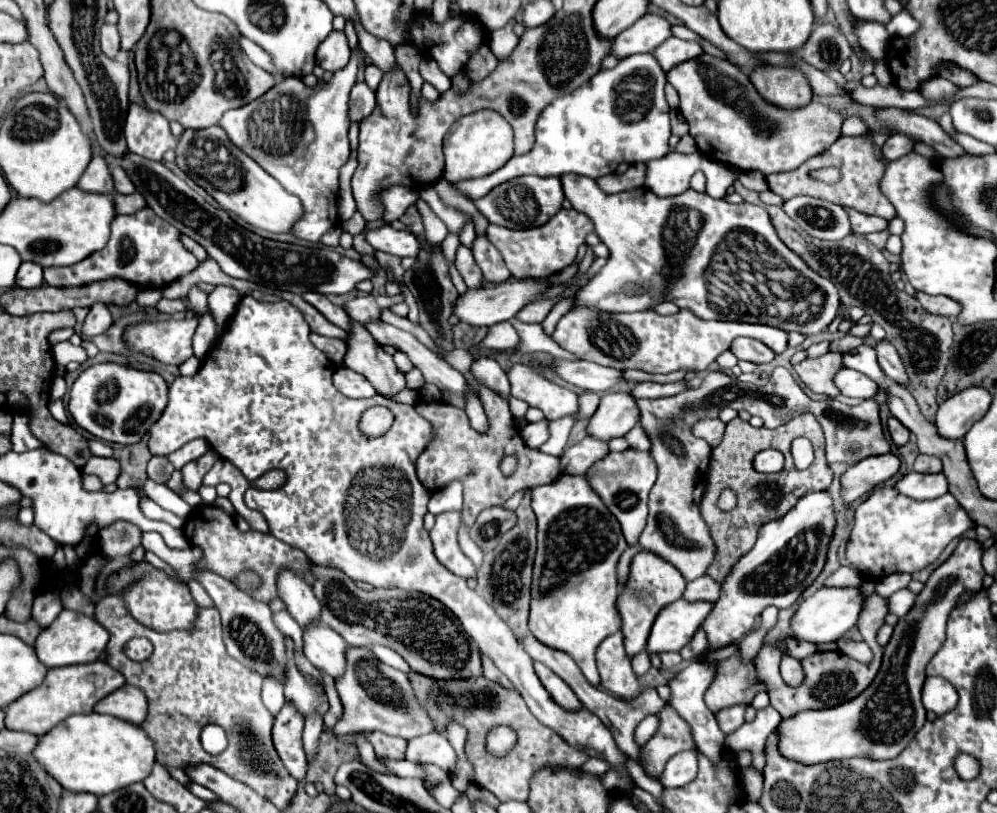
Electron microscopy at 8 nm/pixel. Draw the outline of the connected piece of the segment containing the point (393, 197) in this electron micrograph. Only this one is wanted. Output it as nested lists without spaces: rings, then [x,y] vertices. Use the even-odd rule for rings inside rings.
[[[388,186],[380,190],[378,200],[384,208],[384,214],[382,214],[384,222],[392,222],[392,220],[398,220],[406,212],[406,208],[418,200],[418,192],[408,186]]]

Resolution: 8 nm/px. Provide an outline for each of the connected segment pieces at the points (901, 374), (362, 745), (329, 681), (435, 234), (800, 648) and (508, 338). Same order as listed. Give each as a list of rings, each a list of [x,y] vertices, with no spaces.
[[[880,340],[880,342],[876,344],[876,352],[878,352],[878,364],[880,364],[880,368],[884,370],[884,374],[886,374],[890,380],[908,386],[906,370],[904,370],[904,364],[902,364],[896,348],[894,348],[888,340]]]
[[[363,732],[354,733],[354,743],[359,751],[362,762],[366,764],[366,766],[370,766],[372,770],[376,770],[376,772],[382,772],[382,774],[388,774],[388,776],[394,776],[394,772],[392,770],[388,770],[382,762],[378,762],[378,758],[376,758],[374,749],[372,745],[366,740]]]
[[[319,670],[319,672],[325,683],[324,691],[330,705],[329,710],[323,716],[323,722],[326,726],[332,728],[341,717],[343,708],[337,690],[335,689],[334,680],[325,672],[321,670]]]
[[[418,200],[418,202],[416,202],[416,208],[418,208],[420,216],[422,216],[424,230],[426,230],[426,238],[428,238],[430,242],[434,242],[434,244],[440,244],[440,242],[446,238],[446,234],[448,234],[446,224],[432,212],[432,208],[430,208],[424,200]]]
[[[790,638],[786,640],[786,644],[788,644],[790,656],[796,658],[796,660],[804,660],[806,656],[810,656],[810,654],[816,652],[816,646],[814,646],[814,644],[800,644],[800,642],[794,642],[794,640],[790,640]]]
[[[504,321],[488,328],[486,337],[477,345],[469,349],[469,353],[476,358],[483,348],[495,350],[515,350],[518,347],[518,334],[509,321]]]

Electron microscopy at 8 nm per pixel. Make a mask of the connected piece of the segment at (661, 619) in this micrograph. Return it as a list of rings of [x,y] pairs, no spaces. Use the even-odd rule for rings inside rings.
[[[684,598],[668,604],[652,626],[646,650],[648,654],[662,654],[680,650],[700,628],[702,620],[708,616],[712,604],[688,602]]]

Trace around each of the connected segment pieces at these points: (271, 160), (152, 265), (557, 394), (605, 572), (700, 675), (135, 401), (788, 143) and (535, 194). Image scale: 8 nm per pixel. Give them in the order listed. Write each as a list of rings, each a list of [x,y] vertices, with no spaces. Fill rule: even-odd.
[[[352,50],[350,62],[334,72],[332,80],[324,86],[310,88],[300,78],[284,78],[282,82],[274,84],[266,94],[252,100],[250,104],[228,110],[220,118],[218,126],[222,126],[230,138],[232,144],[236,144],[242,152],[246,152],[252,160],[256,160],[270,176],[274,176],[290,194],[296,194],[304,204],[304,216],[294,226],[294,236],[308,240],[308,242],[320,242],[320,238],[336,226],[338,222],[338,208],[336,208],[336,196],[338,196],[338,172],[348,162],[350,146],[348,146],[348,94],[350,88],[356,82],[356,72],[360,66],[364,66],[366,54],[360,50]]]
[[[142,208],[130,216],[116,216],[110,224],[110,240],[106,246],[78,264],[66,268],[46,268],[44,280],[50,286],[86,286],[104,278],[124,278],[142,288],[164,288],[172,280],[198,268],[198,260],[182,244],[182,232],[156,216],[152,208]]]
[[[512,364],[508,380],[512,384],[512,396],[540,408],[548,420],[558,420],[578,410],[578,398],[574,392],[546,380],[526,364]]]
[[[562,474],[556,482],[534,488],[532,510],[536,512],[538,518],[538,550],[532,570],[528,628],[532,636],[536,636],[536,640],[540,640],[542,644],[570,654],[574,662],[582,668],[590,684],[598,686],[600,676],[596,670],[594,654],[604,638],[620,630],[620,616],[616,610],[616,596],[618,596],[616,564],[628,544],[622,536],[618,520],[610,514],[610,510],[604,506],[598,494],[588,486],[588,480],[584,476]]]
[[[690,662],[684,670],[680,670],[672,680],[670,680],[670,700],[666,702],[666,706],[672,706],[678,716],[682,720],[688,722],[688,726],[692,728],[692,736],[694,736],[694,742],[698,744],[700,752],[710,758],[710,762],[716,766],[720,762],[720,754],[722,754],[722,744],[724,744],[724,732],[720,730],[714,714],[708,710],[708,706],[704,704],[704,692],[708,688],[708,684],[712,682],[714,678],[714,672],[716,668],[712,666],[704,666],[702,662]]]
[[[96,364],[86,368],[70,390],[68,410],[74,422],[94,438],[118,444],[136,444],[158,420],[168,400],[168,386],[156,372],[134,370],[122,364]]]
[[[702,54],[702,62],[694,58],[676,64],[666,78],[680,94],[680,112],[690,124],[698,150],[714,162],[732,164],[744,172],[758,170],[766,176],[788,172],[830,148],[840,136],[842,118],[834,110],[816,102],[800,110],[776,108],[762,100],[748,76],[728,60]]]
[[[522,176],[496,186],[492,192],[478,198],[474,204],[488,218],[490,224],[512,228],[512,230],[524,230],[524,228],[546,224],[562,208],[562,200],[564,200],[564,192],[562,192],[560,178]]]

